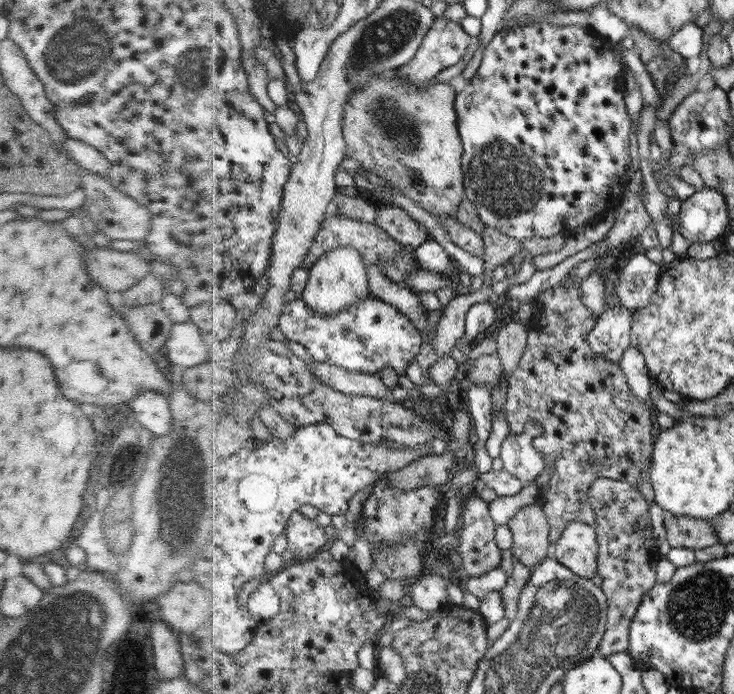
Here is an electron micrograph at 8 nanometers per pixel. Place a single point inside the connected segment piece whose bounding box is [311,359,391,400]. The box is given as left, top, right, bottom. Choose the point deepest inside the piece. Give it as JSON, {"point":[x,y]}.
{"point":[353,383]}

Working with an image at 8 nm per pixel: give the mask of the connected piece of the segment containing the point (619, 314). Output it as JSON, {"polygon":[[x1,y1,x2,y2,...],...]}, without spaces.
{"polygon":[[607,304,588,339,591,348,607,361,616,363,631,345,632,311]]}

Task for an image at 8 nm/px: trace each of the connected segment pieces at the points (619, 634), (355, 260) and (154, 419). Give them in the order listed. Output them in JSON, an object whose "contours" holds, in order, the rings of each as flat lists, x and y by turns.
{"contours":[[[601,477,591,484,589,501,595,511,596,532,599,535,600,556,599,573,602,577,602,588,607,593,607,628,599,650,604,658,620,652,626,652,630,647,630,626,632,616,636,616,644,596,657,583,656,564,658,560,652,560,656,554,656,544,652,538,653,522,648,516,648,504,642,498,642,494,636,490,636,486,620,480,612,480]],[[346,246,328,252,311,268,311,277,302,298,316,313,330,317,350,309,362,297,372,294,369,268,363,253,356,247]],[[142,390,127,405,129,411,154,437,166,436,173,430,173,417,167,395,154,390]]]}

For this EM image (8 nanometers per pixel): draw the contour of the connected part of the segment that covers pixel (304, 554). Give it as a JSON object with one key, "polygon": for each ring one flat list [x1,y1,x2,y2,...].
{"polygon":[[299,511,292,515,286,534,294,554,301,560,314,558,331,544,326,536,326,528,320,526,316,519,306,518]]}

